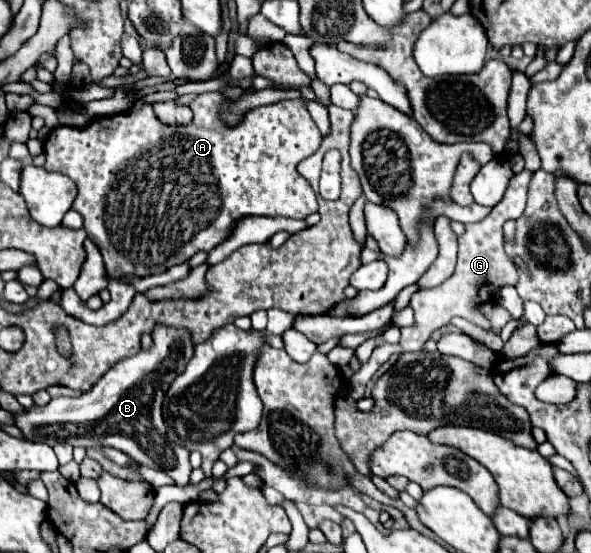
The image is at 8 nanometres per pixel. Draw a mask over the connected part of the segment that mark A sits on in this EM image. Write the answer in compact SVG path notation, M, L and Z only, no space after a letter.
M218 91L196 97L190 103L190 109L194 113L194 121L186 127L162 125L156 119L152 107L144 105L134 113L118 113L112 117L94 119L86 129L52 129L50 139L44 143L44 169L68 175L76 183L78 195L72 209L82 215L88 237L96 243L102 257L106 259L108 289L112 295L108 303L94 311L88 309L74 289L62 289L60 305L66 315L96 327L108 325L124 315L136 295L132 285L124 285L126 275L156 275L190 259L200 249L210 251L228 237L232 225L244 215L304 219L306 215L318 211L316 195L310 183L296 171L298 163L314 155L322 141L322 133L318 131L302 99L256 107L248 111L236 127L226 127L226 123L220 119L222 93Z

